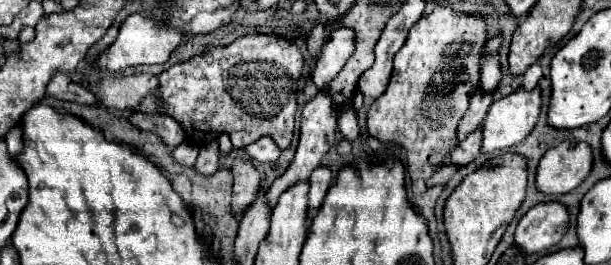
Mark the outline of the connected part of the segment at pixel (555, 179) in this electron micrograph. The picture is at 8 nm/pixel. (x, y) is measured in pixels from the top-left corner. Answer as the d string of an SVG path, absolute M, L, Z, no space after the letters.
M561 142L545 152L537 166L535 188L541 194L567 194L575 190L593 166L593 154L585 142Z

